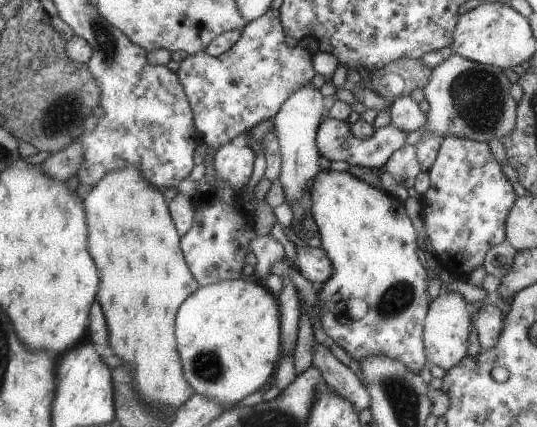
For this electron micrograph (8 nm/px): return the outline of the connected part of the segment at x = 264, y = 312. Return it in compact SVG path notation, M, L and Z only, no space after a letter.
M243 276L238 279L200 286L197 290L193 291L193 294L183 302L183 306L177 310L177 318L175 318L175 336L177 336L176 349L179 351L181 362L183 362L182 368L185 378L193 387L194 392L221 403L227 410L239 404L242 398L245 398L258 388L261 388L267 380L269 380L269 376L273 374L273 370L275 370L275 362L279 360L282 352L280 310L277 297L261 282L252 281L252 278L244 278Z

